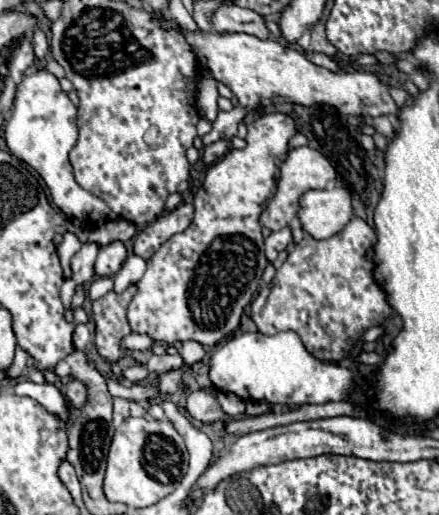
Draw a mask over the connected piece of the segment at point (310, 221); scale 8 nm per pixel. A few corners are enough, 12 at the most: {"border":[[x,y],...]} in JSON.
{"border":[[339,186],[299,202],[303,230],[317,240],[341,232],[351,196]]}

